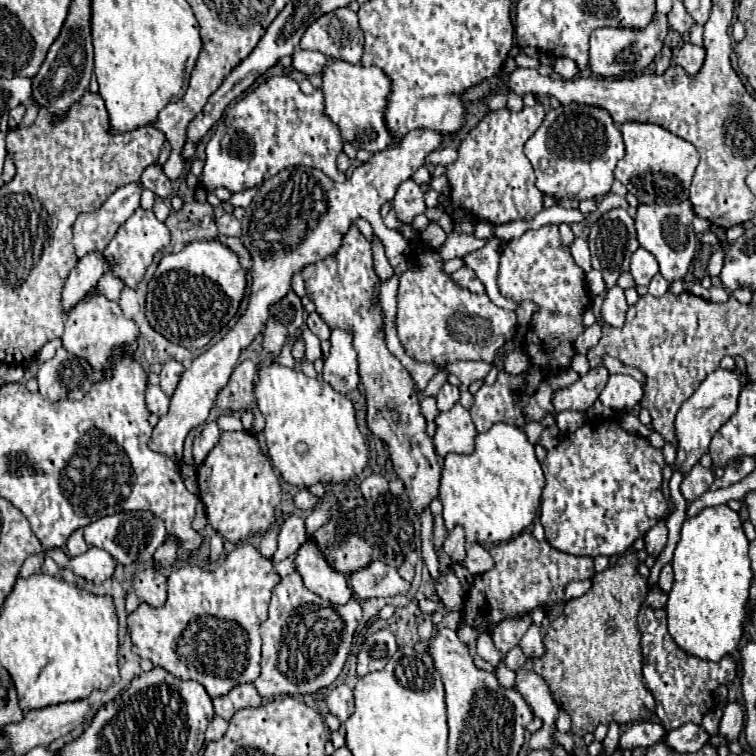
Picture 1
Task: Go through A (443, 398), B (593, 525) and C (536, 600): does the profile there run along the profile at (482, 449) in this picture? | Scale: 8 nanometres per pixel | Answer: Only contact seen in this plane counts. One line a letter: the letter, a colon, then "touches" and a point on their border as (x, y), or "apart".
A: apart
B: touches (542, 489)
C: touches (508, 539)

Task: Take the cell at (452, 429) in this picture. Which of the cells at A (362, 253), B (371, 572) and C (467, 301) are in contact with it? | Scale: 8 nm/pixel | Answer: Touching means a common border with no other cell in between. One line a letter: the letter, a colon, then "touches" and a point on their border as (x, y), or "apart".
A: touches (435, 450)
B: apart
C: apart

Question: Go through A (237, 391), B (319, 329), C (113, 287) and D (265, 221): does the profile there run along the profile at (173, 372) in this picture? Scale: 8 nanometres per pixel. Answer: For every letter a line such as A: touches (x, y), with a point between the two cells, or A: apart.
A: apart
B: apart
C: apart
D: touches (178, 381)

